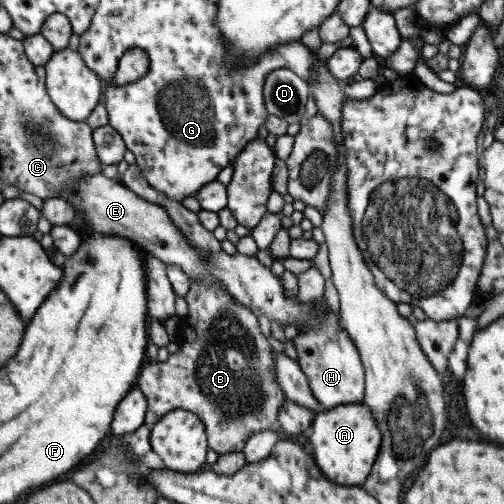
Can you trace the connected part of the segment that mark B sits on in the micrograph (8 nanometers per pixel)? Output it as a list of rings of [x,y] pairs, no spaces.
[[[190,280],[183,297],[188,307],[176,328],[177,352],[168,354],[165,362],[156,364],[147,361],[136,379],[135,388],[146,398],[143,425],[151,430],[166,413],[176,409],[185,410],[201,420],[209,449],[218,455],[239,452],[253,433],[277,425],[278,408],[285,396],[275,381],[273,352],[258,327],[256,316],[235,302],[221,283],[200,285]]]

